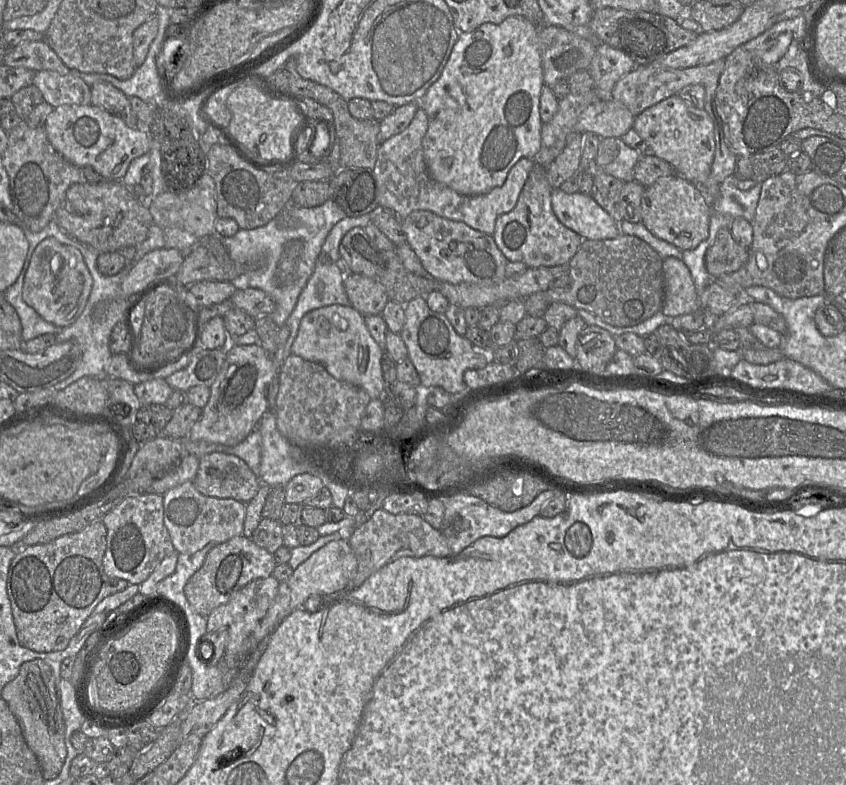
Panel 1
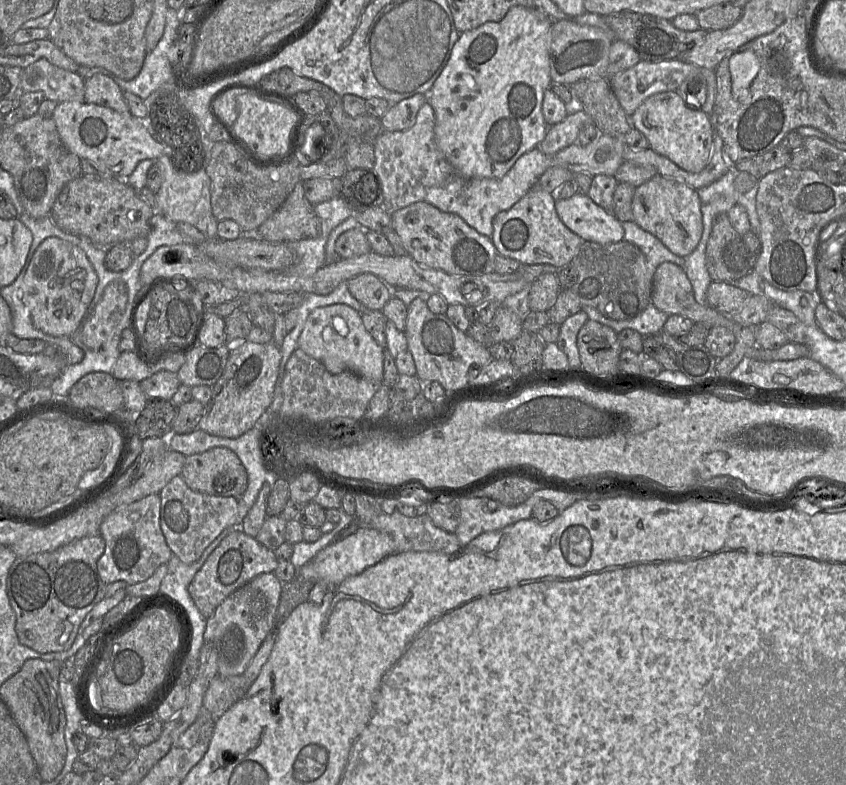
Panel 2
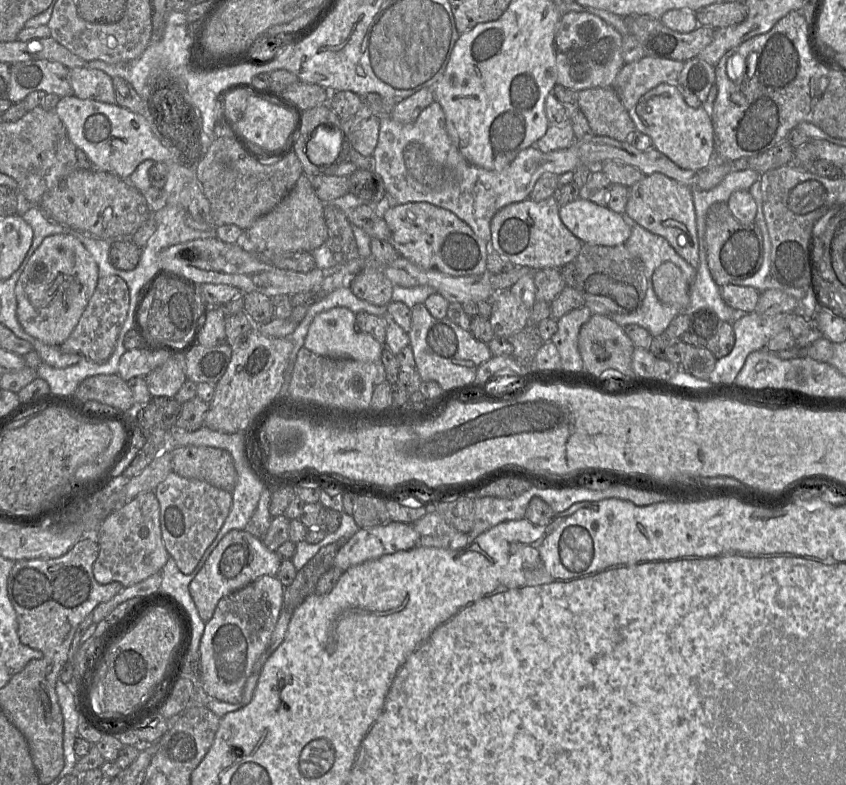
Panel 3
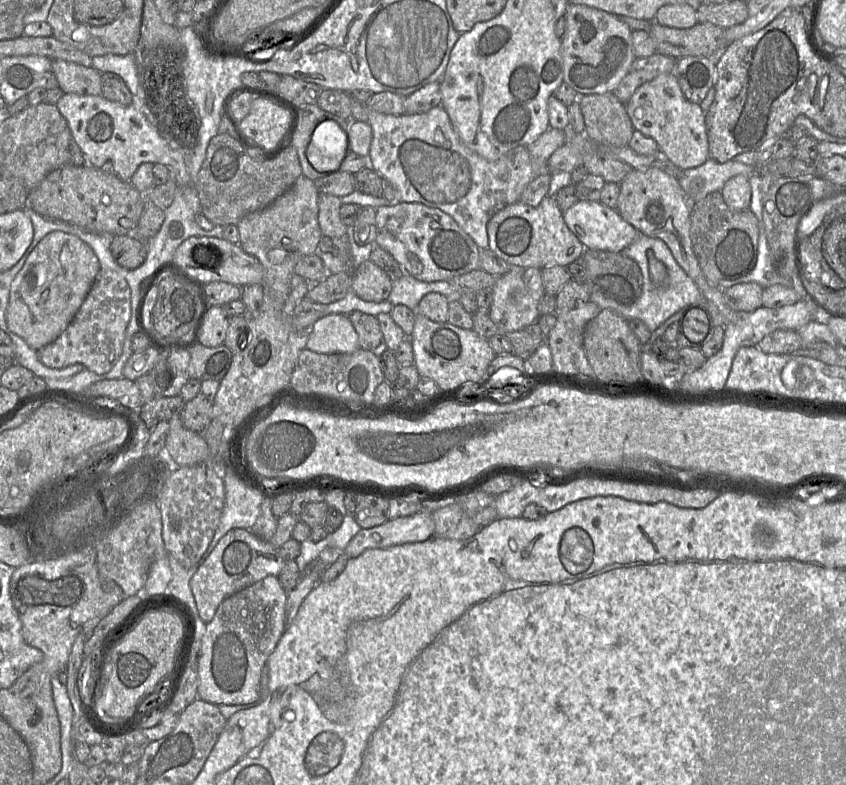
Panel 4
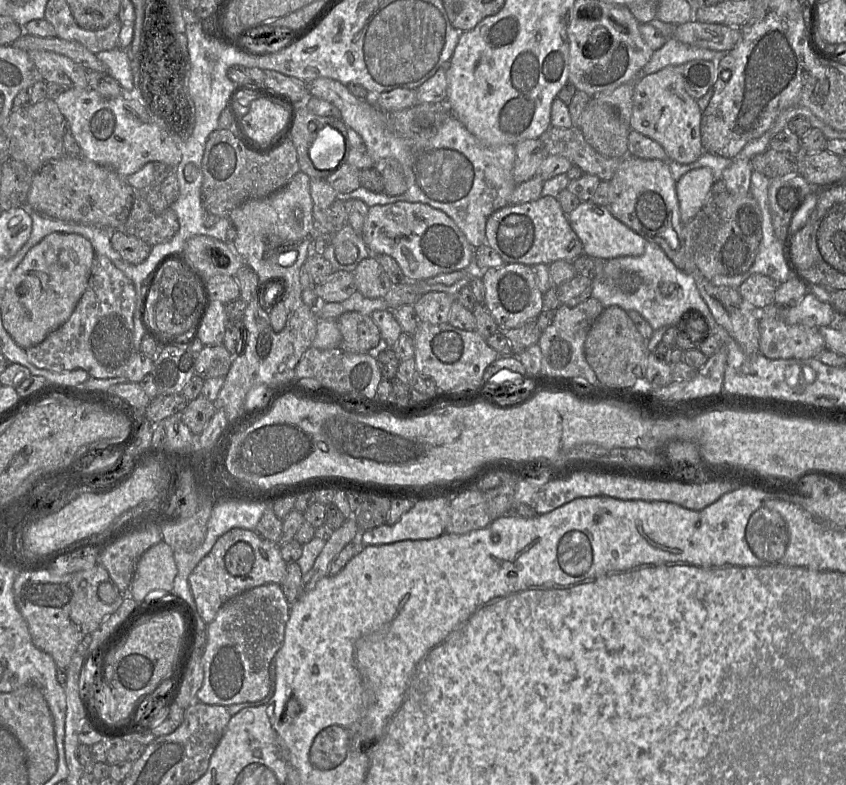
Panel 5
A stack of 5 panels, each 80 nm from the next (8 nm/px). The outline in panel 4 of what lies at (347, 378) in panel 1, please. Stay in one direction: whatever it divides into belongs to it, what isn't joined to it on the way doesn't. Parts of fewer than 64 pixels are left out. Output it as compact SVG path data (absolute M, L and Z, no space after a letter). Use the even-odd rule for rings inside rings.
M331 313L311 328L306 347L323 354L353 353L360 349L358 334L348 315Z

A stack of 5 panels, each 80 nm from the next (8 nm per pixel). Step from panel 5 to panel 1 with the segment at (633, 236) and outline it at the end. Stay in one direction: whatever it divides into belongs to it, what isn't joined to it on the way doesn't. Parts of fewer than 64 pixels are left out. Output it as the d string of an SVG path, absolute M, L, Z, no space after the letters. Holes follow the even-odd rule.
M552 189L552 210L558 220L583 240L614 239L621 233L617 223L591 196Z

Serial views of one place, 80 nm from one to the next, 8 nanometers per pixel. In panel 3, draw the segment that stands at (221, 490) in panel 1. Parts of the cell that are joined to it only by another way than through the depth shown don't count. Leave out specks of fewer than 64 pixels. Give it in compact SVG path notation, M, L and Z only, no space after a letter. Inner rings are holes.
M184 446L172 450L173 469L187 478L206 481L219 489L232 492L237 472L231 454L220 448Z

